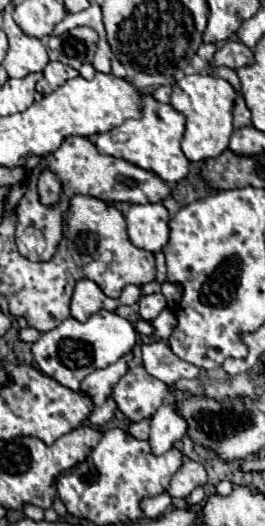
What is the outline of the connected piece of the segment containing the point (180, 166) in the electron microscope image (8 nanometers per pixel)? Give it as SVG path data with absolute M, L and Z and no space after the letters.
M144 95L142 117L134 121L124 121L120 127L100 133L96 139L96 147L104 155L120 157L132 165L156 173L166 183L178 183L190 171L190 161L180 149L180 141L184 135L184 121L186 117L180 111L176 111L172 105L158 103L152 95Z

